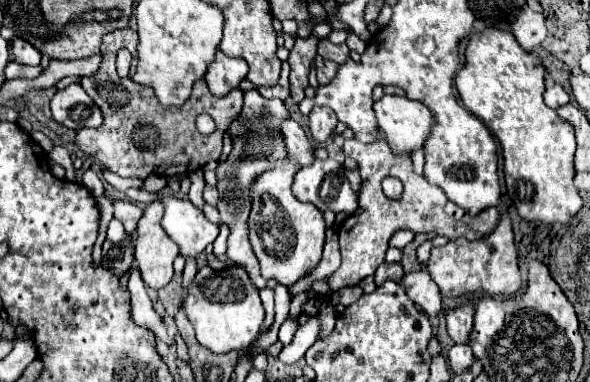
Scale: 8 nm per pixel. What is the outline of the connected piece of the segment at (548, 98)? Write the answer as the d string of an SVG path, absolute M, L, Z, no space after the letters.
M554 85L552 89L546 89L544 93L544 103L552 109L558 109L560 105L566 105L568 103L568 93L562 89L562 85Z

